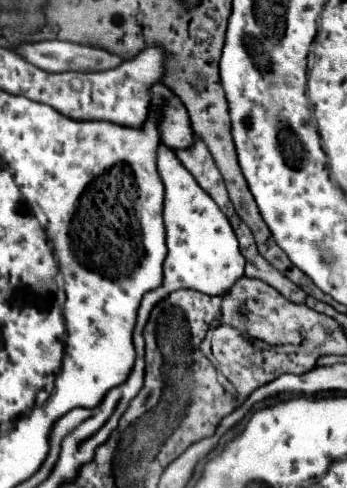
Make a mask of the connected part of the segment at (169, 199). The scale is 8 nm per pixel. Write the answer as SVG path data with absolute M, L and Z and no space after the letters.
M158 145L156 151L156 167L164 185L164 227L166 227L166 259L164 259L164 281L160 289L152 289L152 293L144 295L144 301L138 309L136 329L134 329L134 345L136 345L136 363L132 367L132 373L128 375L128 381L124 385L118 385L116 389L110 389L104 395L104 401L100 401L100 411L112 409L110 417L104 425L110 425L116 429L118 417L128 407L128 401L140 391L142 377L144 377L144 339L142 329L148 321L148 315L152 307L164 299L168 293L176 289L196 289L208 295L222 295L230 289L230 285L244 275L244 257L240 257L236 235L230 227L230 221L224 217L224 213L214 205L212 197L208 197L200 185L196 185L196 179L176 161L176 153L168 149L166 145Z

